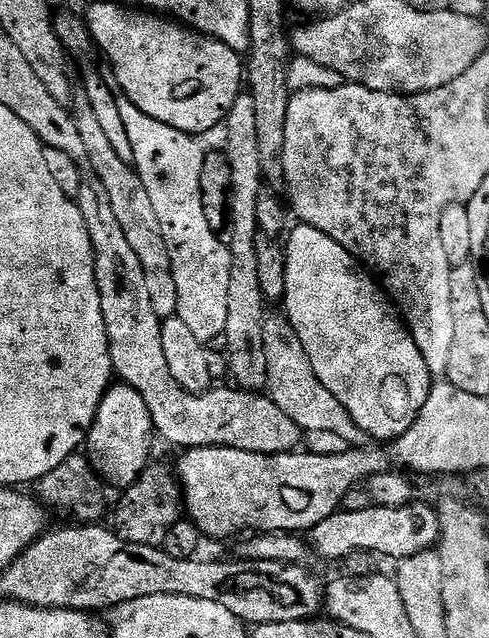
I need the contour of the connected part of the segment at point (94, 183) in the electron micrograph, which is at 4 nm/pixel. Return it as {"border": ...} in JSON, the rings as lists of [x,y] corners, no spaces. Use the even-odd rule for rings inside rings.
{"border":[[[92,170],[83,172],[77,203],[85,218],[85,226],[89,226],[89,238],[93,242],[97,290],[101,294],[101,310],[105,314],[105,330],[109,338],[111,367],[114,375],[122,383],[133,386],[133,390],[145,398],[145,404],[149,406],[149,412],[155,422],[156,433],[160,437],[163,435],[169,443],[176,444],[179,450],[236,448],[266,456],[296,451],[302,445],[299,443],[305,439],[305,433],[302,428],[299,428],[297,422],[293,422],[293,418],[289,418],[289,414],[285,414],[285,410],[281,410],[281,406],[271,401],[270,395],[245,392],[235,386],[219,389],[216,387],[214,390],[198,394],[186,392],[177,382],[177,378],[169,374],[169,362],[165,362],[165,346],[161,344],[163,320],[153,308],[148,283],[145,280],[145,270],[141,266],[140,259],[137,258],[136,251],[129,246],[129,241],[125,238],[124,231],[121,230],[121,225],[116,219],[116,212],[113,210],[109,194],[102,185],[101,178]]]}

